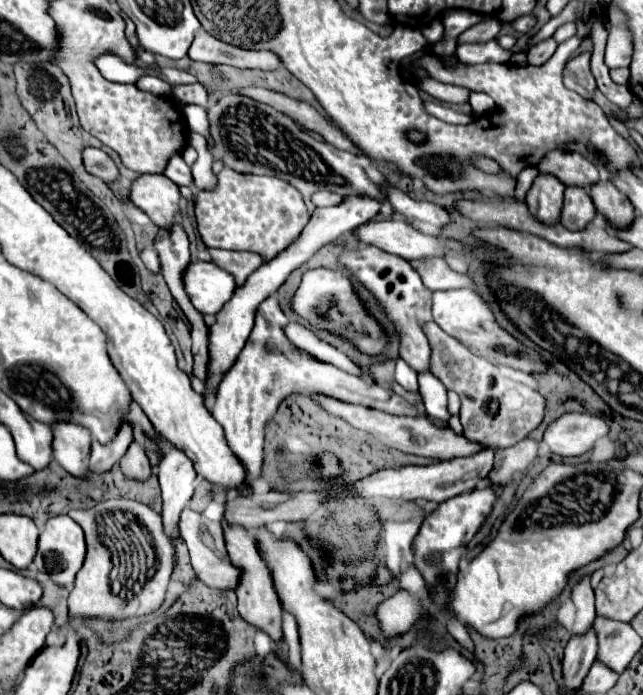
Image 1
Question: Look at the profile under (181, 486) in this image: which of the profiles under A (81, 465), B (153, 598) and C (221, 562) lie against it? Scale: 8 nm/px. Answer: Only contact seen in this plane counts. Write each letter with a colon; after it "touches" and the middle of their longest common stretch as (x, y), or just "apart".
A: apart
B: touches (165, 534)
C: touches (179, 522)

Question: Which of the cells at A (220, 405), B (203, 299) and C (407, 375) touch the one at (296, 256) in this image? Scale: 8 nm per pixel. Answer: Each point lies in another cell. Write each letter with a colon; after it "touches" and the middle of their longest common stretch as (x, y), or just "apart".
A: touches (244, 343)
B: touches (227, 302)
C: apart

